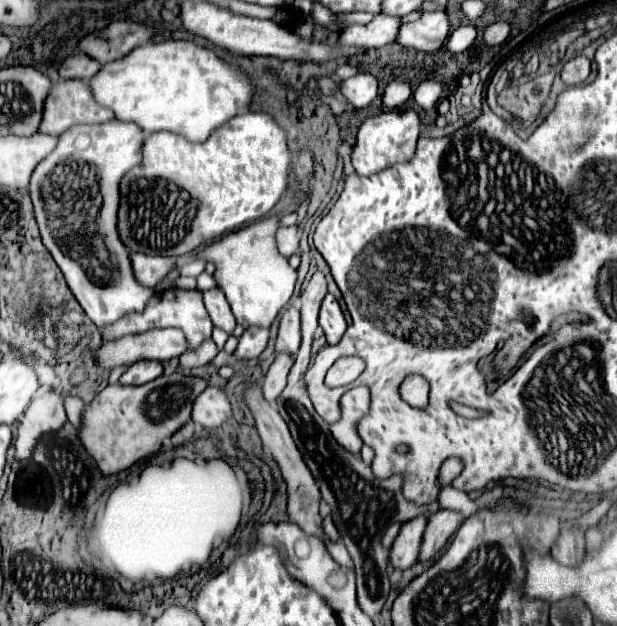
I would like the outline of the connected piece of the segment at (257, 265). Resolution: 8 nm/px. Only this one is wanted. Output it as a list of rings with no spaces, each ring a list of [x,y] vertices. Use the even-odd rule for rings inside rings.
[[[265,217],[261,221],[255,221],[247,227],[241,227],[239,231],[233,231],[219,241],[203,247],[203,250],[193,257],[204,258],[215,263],[215,281],[217,287],[223,289],[227,295],[227,301],[231,305],[231,311],[239,325],[245,329],[251,325],[269,329],[275,321],[277,313],[287,305],[287,301],[293,295],[297,271],[289,265],[287,257],[279,255],[275,247],[275,233],[279,229],[279,217]]]

